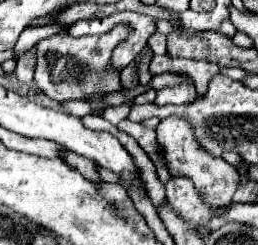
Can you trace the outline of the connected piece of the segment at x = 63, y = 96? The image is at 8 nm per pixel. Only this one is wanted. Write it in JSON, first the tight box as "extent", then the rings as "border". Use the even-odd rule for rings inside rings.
{"extent":[35,24,131,102],"border":[[[118,24],[103,36],[83,36],[73,38],[71,34],[63,32],[53,38],[41,40],[37,44],[37,70],[35,82],[37,86],[57,102],[65,100],[87,100],[93,94],[113,94],[121,91],[121,76],[115,68],[111,68],[111,55],[117,44],[130,34],[131,28],[125,24]]]}

